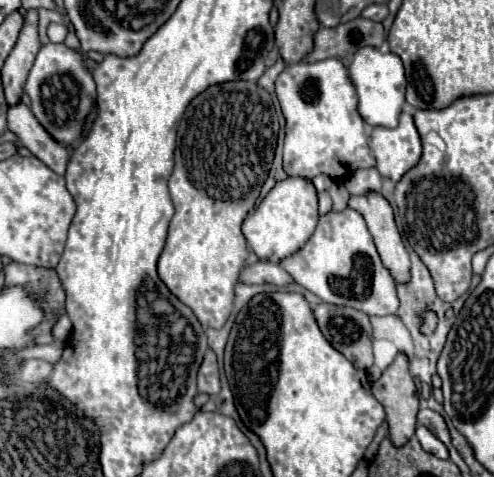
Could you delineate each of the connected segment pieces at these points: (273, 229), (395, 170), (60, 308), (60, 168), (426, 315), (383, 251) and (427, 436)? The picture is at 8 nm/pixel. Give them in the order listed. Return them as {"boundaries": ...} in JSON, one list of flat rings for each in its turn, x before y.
{"boundaries":[[[288,176,264,196,260,206,242,224,242,232,260,260,278,262,294,254,312,236,318,224,318,192,312,180,302,176]],[[406,108,400,114,396,128,376,126,370,134,370,148,376,158,376,168,384,178,398,182,414,168,422,156,422,144,412,120,412,110]],[[10,262,4,266,4,278,6,286,20,286,26,290,26,294,36,302,36,306,44,312,42,322,32,328,28,334,32,338,32,344,52,344,52,328,56,320,66,314,66,292,64,286,52,268,42,266,28,266,20,262]],[[22,102,16,108,8,110,8,128,18,136,20,144,28,148,38,160,42,160,50,170,64,176,68,166,68,150,64,144,54,140,44,126,36,120,30,108,26,108]],[[426,308,424,312,420,312,420,332,422,334,432,334,438,326,438,316,432,308]],[[366,192,360,196,350,196,348,206,364,216,378,254,384,266,396,278,396,282,408,282,410,258,408,250,402,244,400,232,394,222,394,212,388,200,380,192]],[[418,426,416,430,416,438,420,440,420,444,424,446,424,450,428,450,430,454,434,454,436,458,448,460,448,448,426,428,426,426]]]}

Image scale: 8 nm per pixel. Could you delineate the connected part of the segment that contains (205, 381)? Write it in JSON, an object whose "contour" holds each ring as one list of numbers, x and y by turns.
{"contour":[[212,350,206,352,200,370,198,370,198,392,216,396,220,392,220,378,218,378,218,364,216,364,216,354]]}

